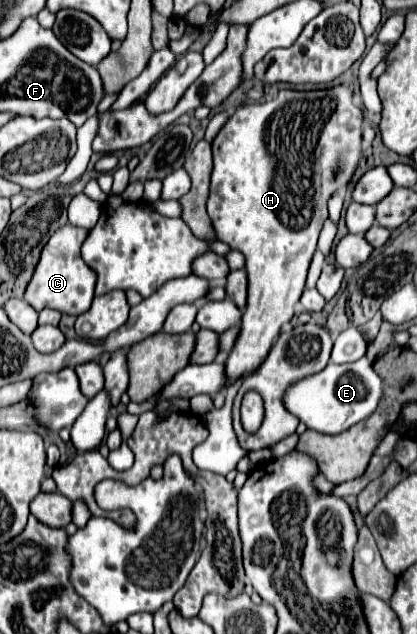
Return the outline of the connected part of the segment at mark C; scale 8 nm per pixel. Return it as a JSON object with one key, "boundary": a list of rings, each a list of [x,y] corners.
{"boundary":[[[64,225],[50,237],[36,265],[36,273],[24,293],[24,299],[36,311],[50,307],[50,309],[56,309],[68,315],[82,315],[90,309],[92,299],[94,299],[96,273],[84,263],[80,255],[80,247],[86,237],[88,237],[88,229],[82,229],[76,225]]]}

